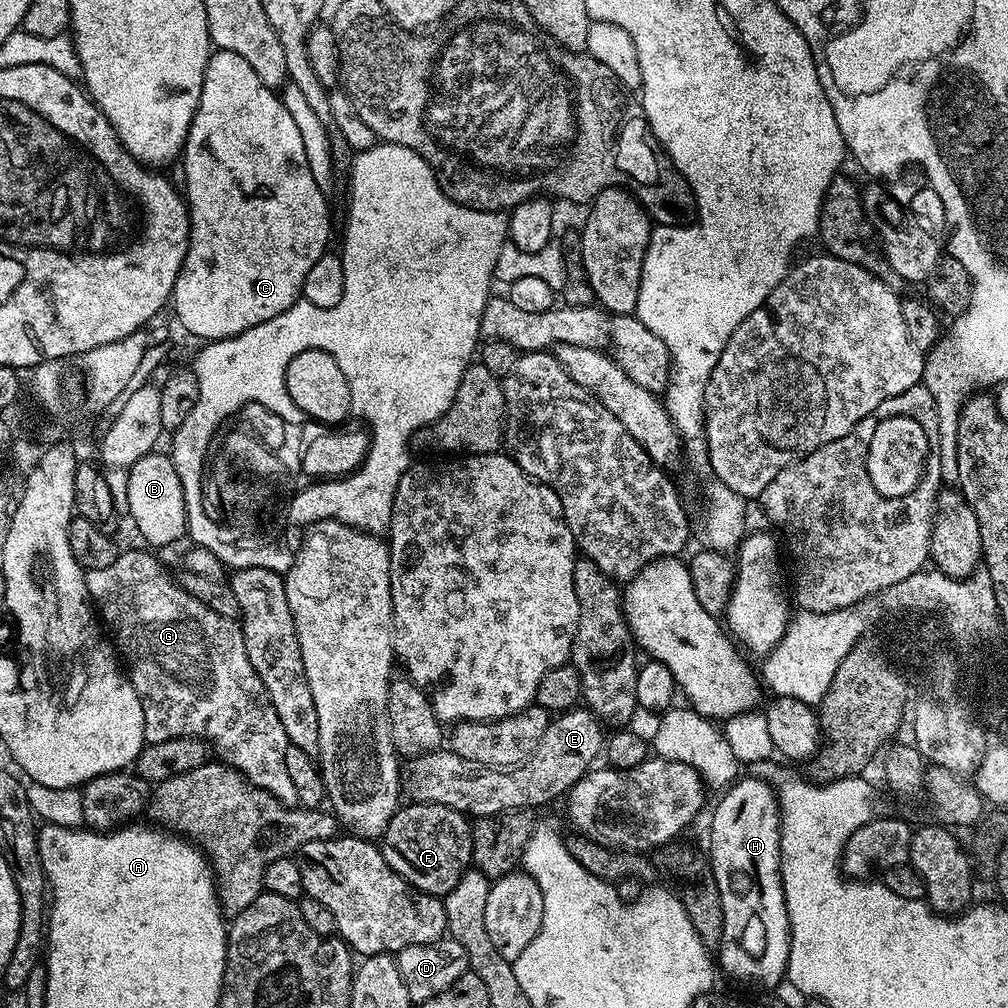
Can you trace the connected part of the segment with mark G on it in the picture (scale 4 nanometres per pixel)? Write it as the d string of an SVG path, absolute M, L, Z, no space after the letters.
M121 551L110 566L86 572L91 603L103 623L112 627L116 635L115 647L126 664L128 659L130 679L136 687L136 693L140 695L144 711L145 741L153 744L179 736L196 736L207 742L211 751L220 755L217 757L223 763L238 769L251 784L274 794L274 798L286 805L295 805L294 786L286 770L286 750L289 746L286 730L282 730L282 722L278 722L278 714L274 714L274 706L262 678L258 678L254 666L250 666L239 623L210 610L208 604L190 595L151 556L151 551L145 551Z

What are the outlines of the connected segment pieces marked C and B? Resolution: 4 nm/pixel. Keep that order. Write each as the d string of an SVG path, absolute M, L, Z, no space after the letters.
M216 50L208 57L206 74L202 82L202 98L198 102L198 110L194 114L184 143L183 160L185 188L183 191L186 193L190 222L188 253L174 282L170 304L171 307L176 307L176 316L180 319L181 326L190 335L197 336L200 342L225 340L242 334L262 322L270 322L270 318L282 314L291 304L301 299L306 274L310 274L314 262L318 262L318 258L322 258L329 251L328 235L332 232L332 216L328 213L328 200L324 197L325 189L320 188L318 182L314 182L314 174L310 174L310 162L306 162L306 149L302 147L302 133L298 131L294 118L290 118L290 110L286 110L283 99L273 89L264 85L262 78L254 74L253 67L239 54Z
M153 450L144 455L128 470L128 511L137 530L154 546L168 546L187 535L185 495L182 494L181 480L167 453Z

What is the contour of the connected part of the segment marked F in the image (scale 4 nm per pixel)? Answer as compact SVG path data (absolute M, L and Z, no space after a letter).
M405 803L390 818L382 837L386 862L416 892L445 897L472 864L469 817L445 804Z

